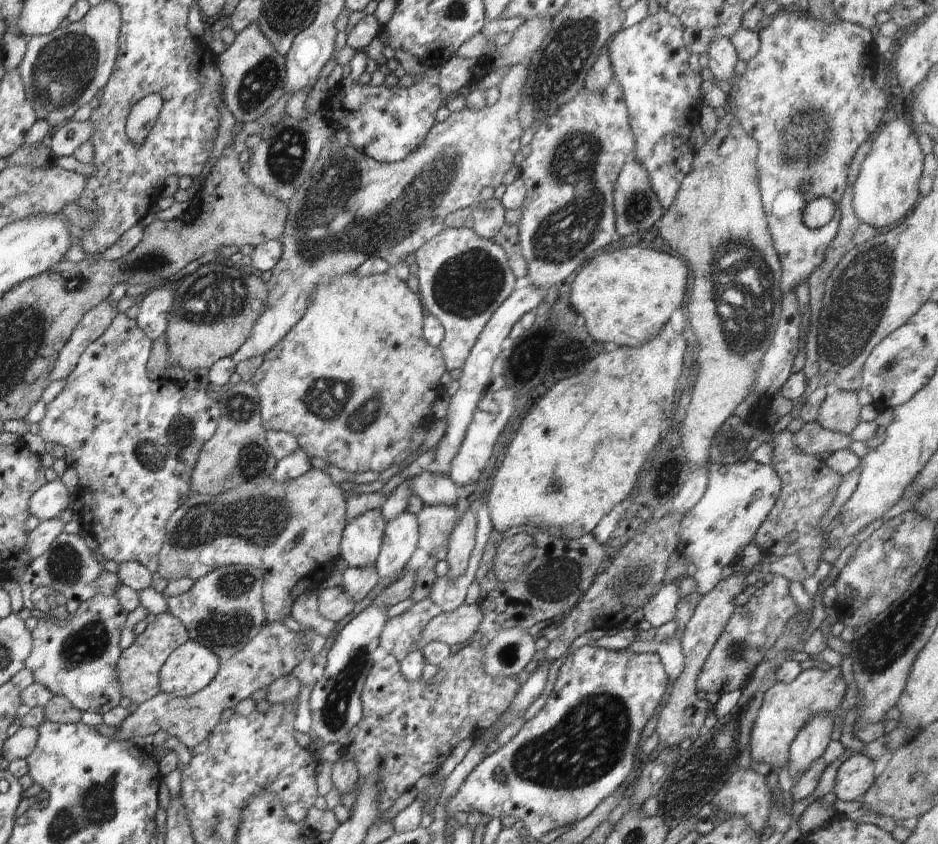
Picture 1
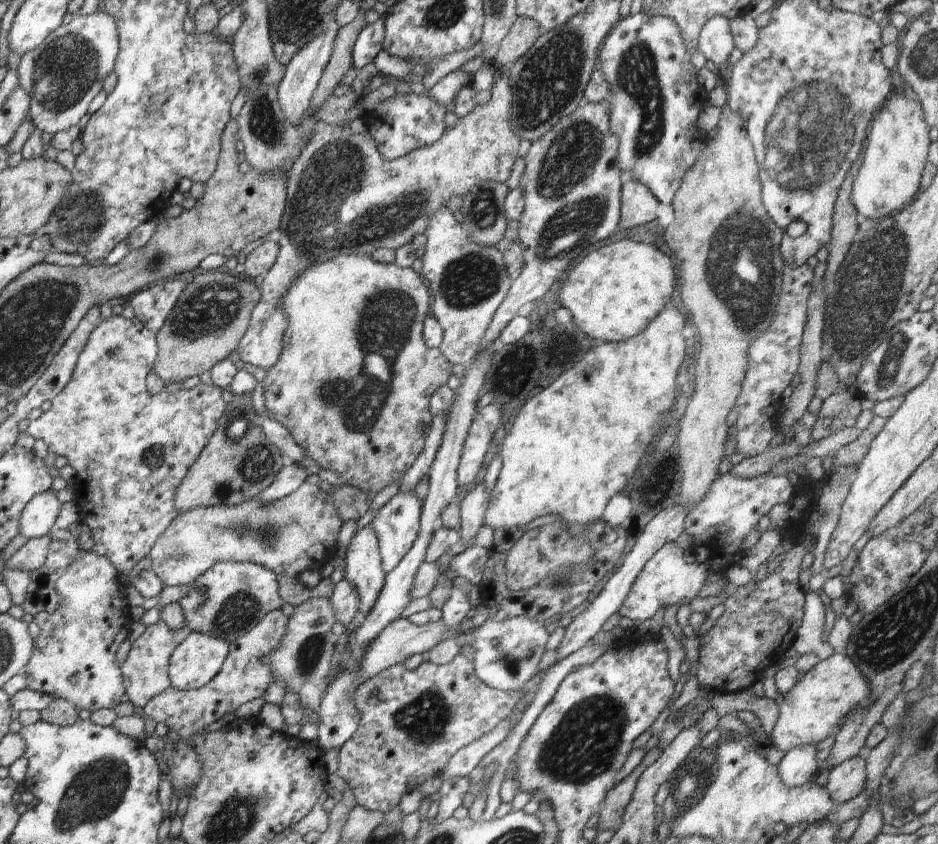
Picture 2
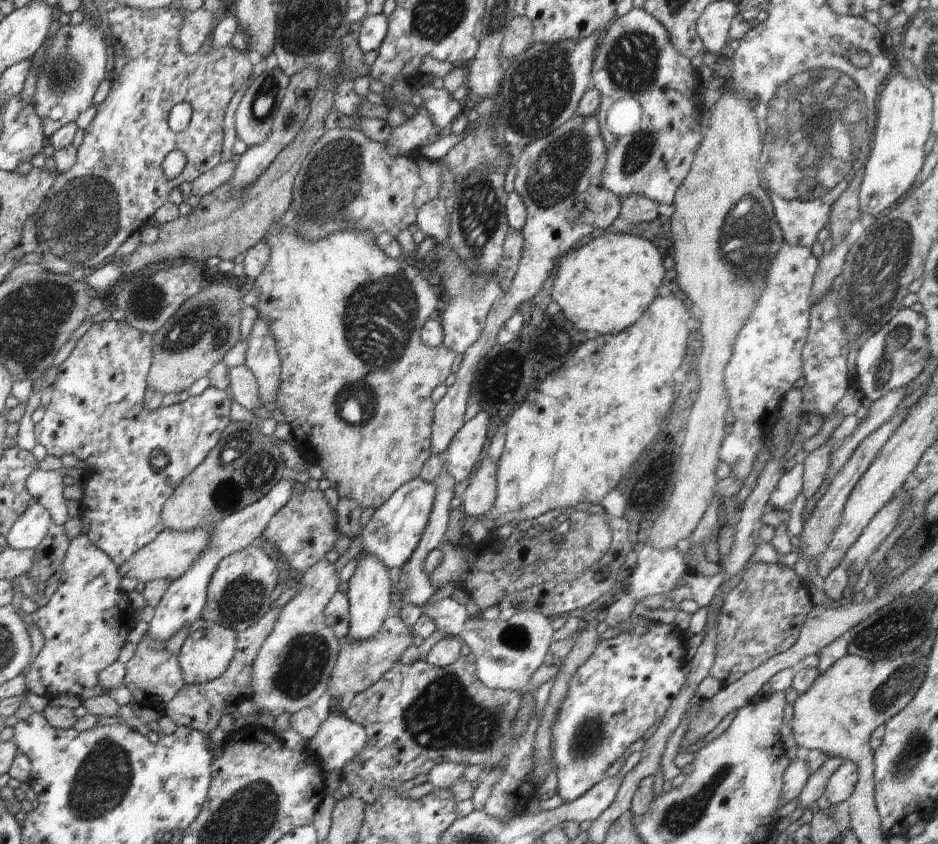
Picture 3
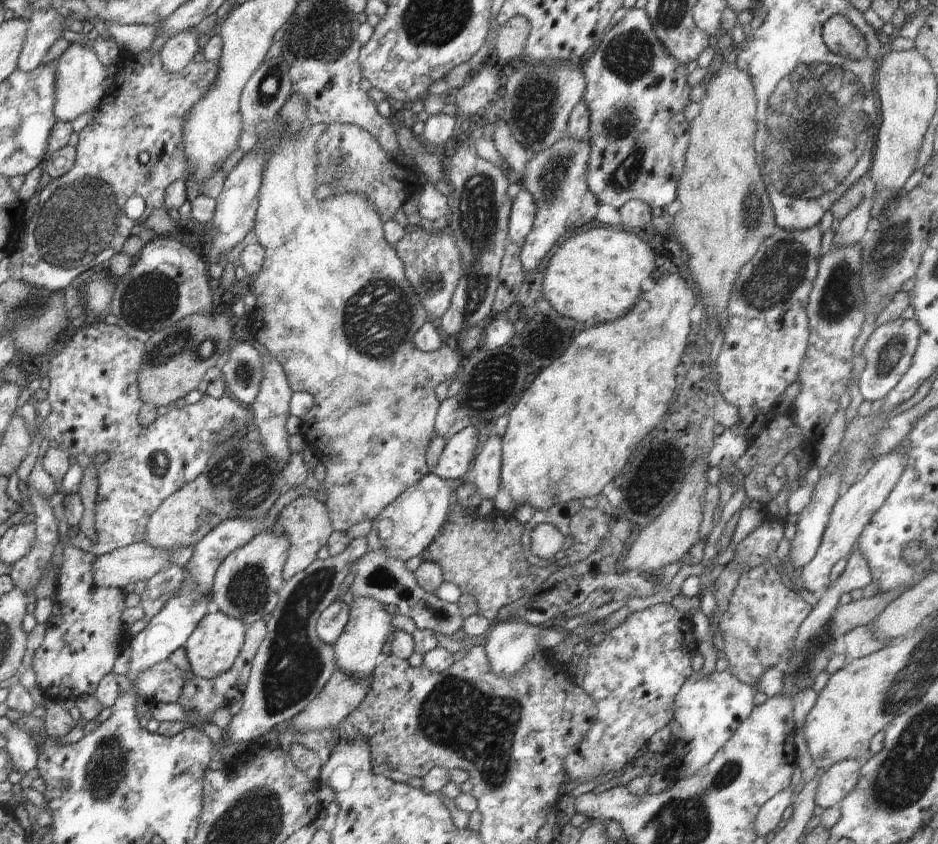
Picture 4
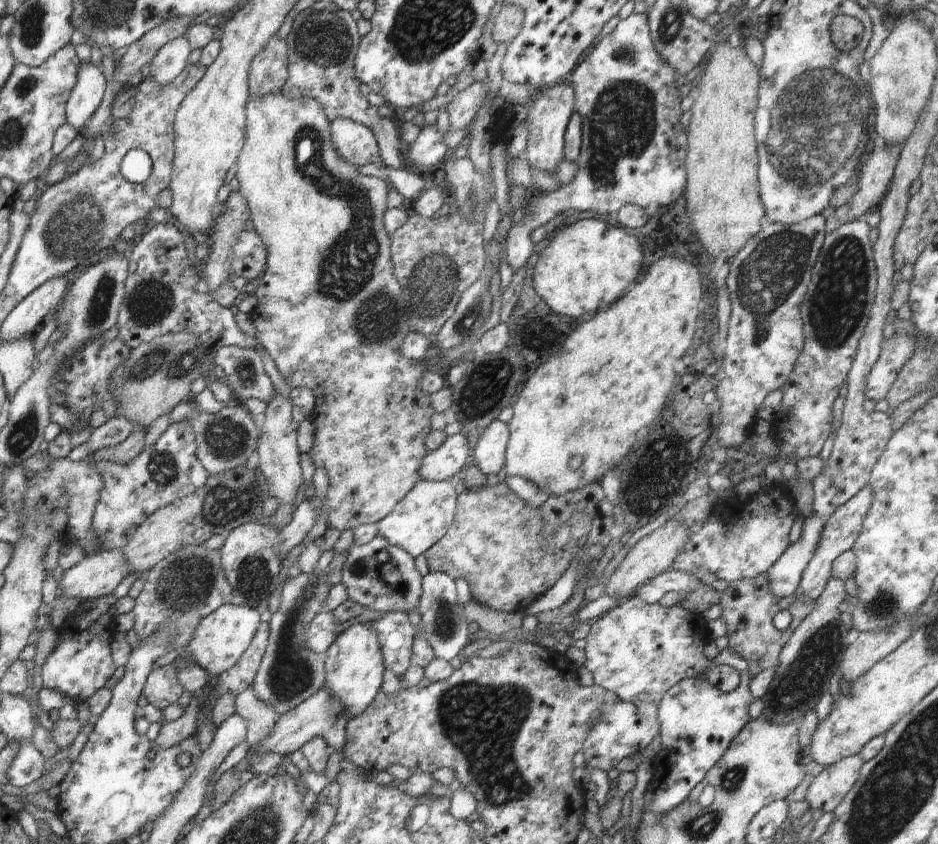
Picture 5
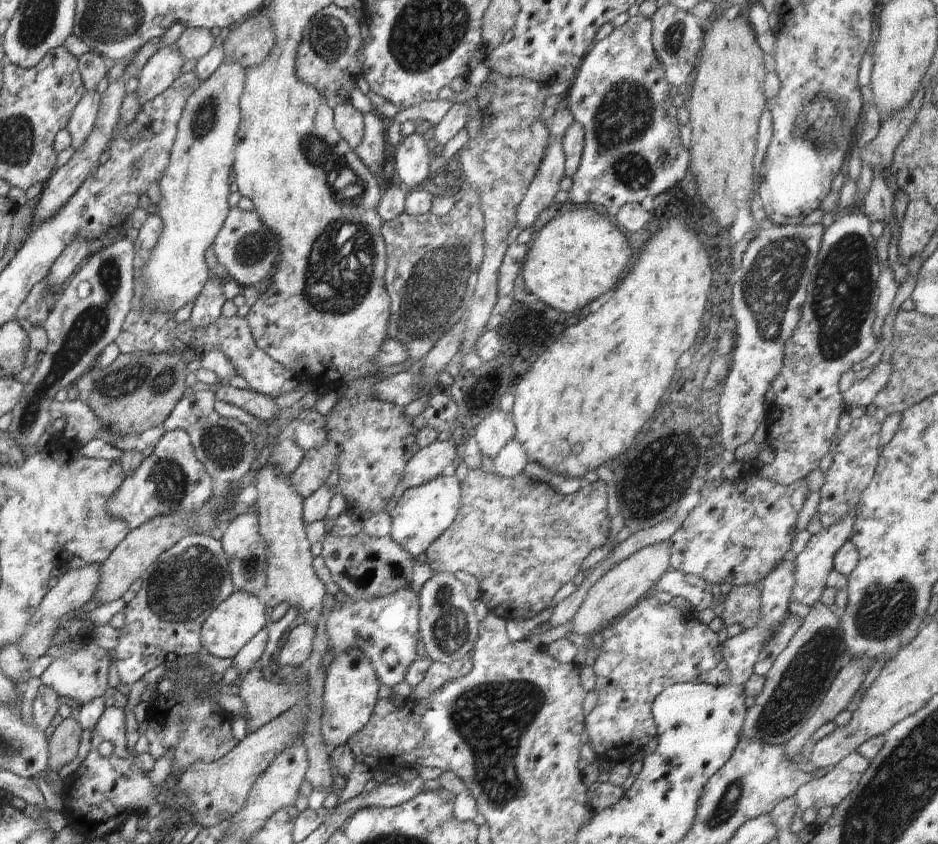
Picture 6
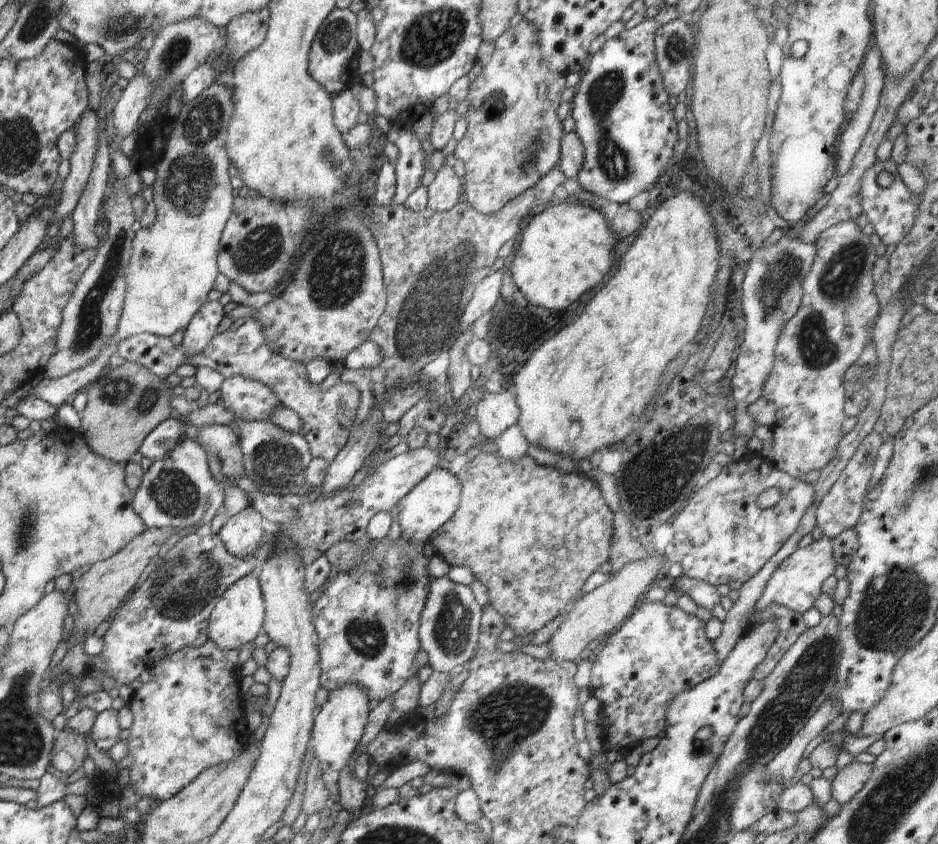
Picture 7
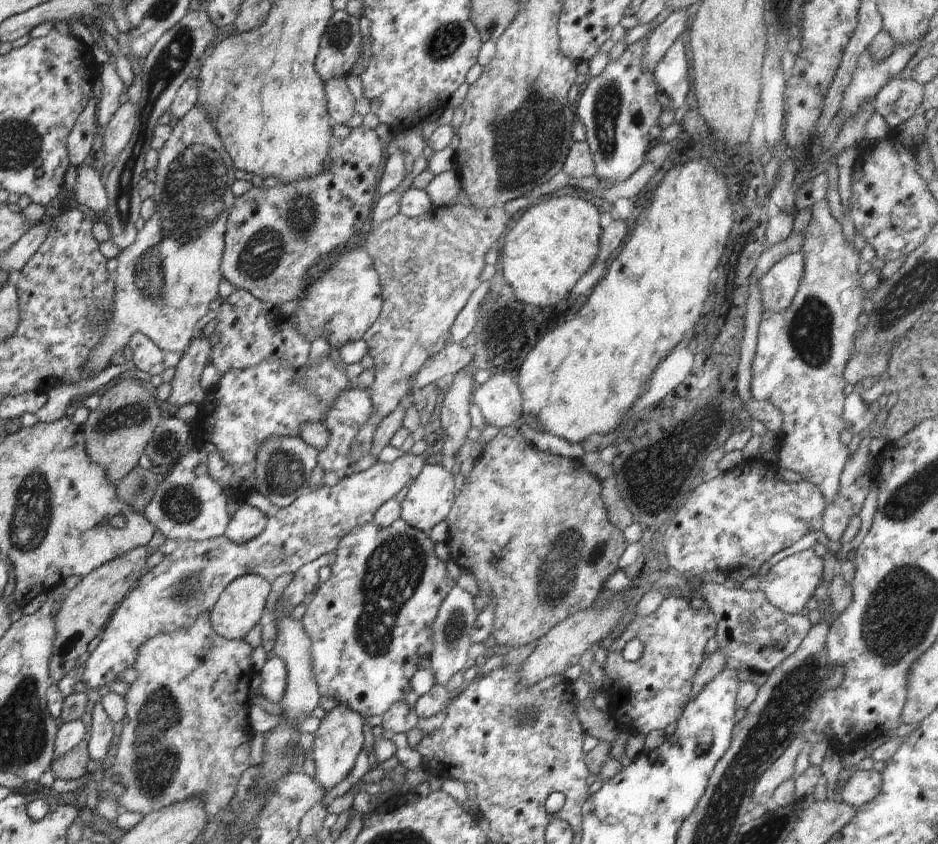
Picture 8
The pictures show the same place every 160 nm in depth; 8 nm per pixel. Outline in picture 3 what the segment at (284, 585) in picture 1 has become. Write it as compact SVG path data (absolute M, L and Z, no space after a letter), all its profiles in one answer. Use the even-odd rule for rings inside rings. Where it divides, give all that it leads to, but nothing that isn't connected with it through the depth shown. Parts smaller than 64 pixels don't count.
M307 488L302 494L295 493L292 499L270 520L259 540L266 540L272 547L280 550L288 558L289 566L294 572L303 574L332 551L332 546L340 533L338 522L330 504L320 490ZM196 528L196 530L188 530L188 532L174 532L174 530L164 530L150 544L140 548L132 561L124 564L120 568L122 576L128 576L138 580L140 583L148 583L157 579L177 580L186 574L186 570L190 570L190 566L200 558L200 554L208 548L210 544L210 532L206 528Z

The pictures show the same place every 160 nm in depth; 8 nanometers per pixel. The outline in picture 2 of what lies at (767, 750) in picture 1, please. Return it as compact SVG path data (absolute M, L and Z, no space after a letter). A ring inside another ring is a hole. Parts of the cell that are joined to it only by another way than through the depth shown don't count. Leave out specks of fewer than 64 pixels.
M834 653L828 658L814 665L793 687L783 695L779 705L779 715L768 739L771 742L769 748L774 746L776 750L788 752L794 747L805 744L817 745L828 736L836 736L839 728L846 722L849 714L856 709L867 705L869 699L869 682L858 670L858 667L844 654Z

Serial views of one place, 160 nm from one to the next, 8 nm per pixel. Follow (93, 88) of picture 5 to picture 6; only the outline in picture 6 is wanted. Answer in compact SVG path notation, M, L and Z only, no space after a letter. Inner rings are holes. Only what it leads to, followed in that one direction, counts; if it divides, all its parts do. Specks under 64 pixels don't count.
M97 91L88 92L82 96L82 100L78 102L78 106L74 108L72 116L70 116L67 126L72 140L72 148L78 150L86 138L90 136L94 124L96 124L99 105L101 104L101 94Z

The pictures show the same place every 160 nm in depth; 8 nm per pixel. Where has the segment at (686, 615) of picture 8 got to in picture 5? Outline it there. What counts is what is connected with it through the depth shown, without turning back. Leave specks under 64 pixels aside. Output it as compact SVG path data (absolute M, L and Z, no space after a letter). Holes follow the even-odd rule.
M635 595L630 600L623 600L591 623L586 641L582 644L586 651L586 662L583 666L592 673L594 685L612 690L620 702L634 704L638 710L630 710L630 728L618 728L606 722L593 719L590 724L590 732L584 740L582 754L586 759L585 765L592 768L601 768L604 771L616 768L618 763L631 754L640 753L651 742L660 735L660 724L658 724L658 704L662 696L673 688L678 682L685 679L698 678L702 676L708 684L716 686L724 693L734 692L740 686L740 672L721 662L719 659L710 660L704 656L704 648L710 642L710 634L707 627L708 622L700 613L692 613L690 610L681 608L680 605L664 608L659 603L648 604L642 602Z

